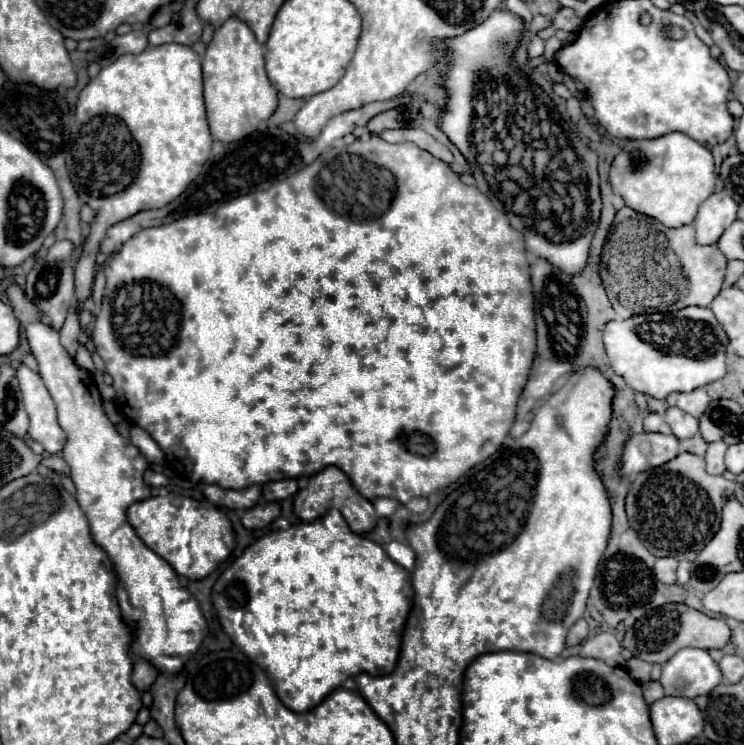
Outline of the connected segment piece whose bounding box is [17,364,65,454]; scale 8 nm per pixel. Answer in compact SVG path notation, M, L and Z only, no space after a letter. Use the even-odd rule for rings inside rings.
M19 364L17 378L23 392L25 410L29 414L29 436L43 444L49 454L59 454L65 446L65 432L57 422L55 402L49 390L45 388L41 376L25 364Z

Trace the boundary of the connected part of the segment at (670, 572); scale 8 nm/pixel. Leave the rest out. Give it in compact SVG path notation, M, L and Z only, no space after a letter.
M659 558L655 562L655 578L663 584L675 584L675 570L677 570L677 558Z

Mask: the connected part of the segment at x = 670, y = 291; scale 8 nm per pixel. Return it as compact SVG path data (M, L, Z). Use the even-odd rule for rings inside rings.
M621 208L613 220L611 232L603 246L601 256L601 280L607 290L607 296L613 304L613 310L619 318L627 320L631 316L653 314L653 312L675 312L685 306L709 306L713 298L719 294L725 278L727 258L721 250L713 246L699 246L695 242L695 228L681 226L681 228L665 228L661 222L643 216L631 208Z

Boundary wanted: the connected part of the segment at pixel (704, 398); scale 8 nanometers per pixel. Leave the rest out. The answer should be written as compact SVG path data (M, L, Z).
M697 388L689 394L681 394L681 392L673 392L667 396L667 404L669 406L677 406L681 410L685 410L687 414L693 414L695 418L701 418L701 414L705 412L707 404L711 402L709 394L705 388Z

